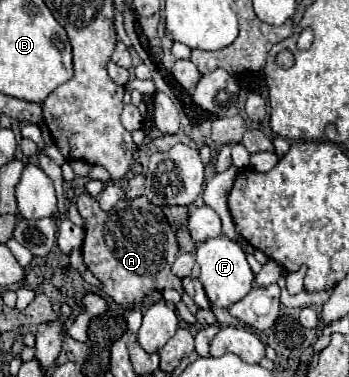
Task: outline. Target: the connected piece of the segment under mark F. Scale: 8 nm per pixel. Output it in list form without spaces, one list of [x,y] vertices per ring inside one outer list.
[[[225,235],[223,237],[217,237],[217,239],[207,239],[203,241],[201,245],[197,245],[197,263],[201,265],[201,275],[199,275],[199,281],[203,283],[203,289],[211,301],[211,305],[215,307],[223,307],[223,309],[229,309],[235,301],[241,301],[251,289],[253,289],[253,271],[247,263],[247,257],[243,253],[243,249],[227,239]]]

